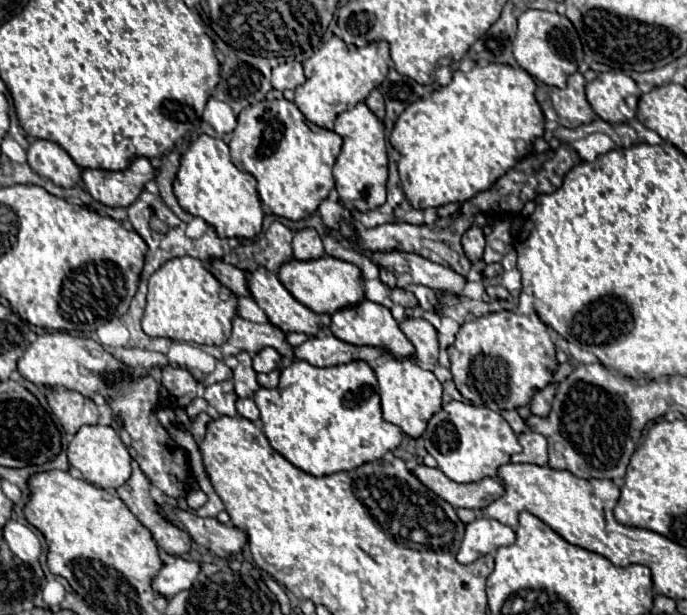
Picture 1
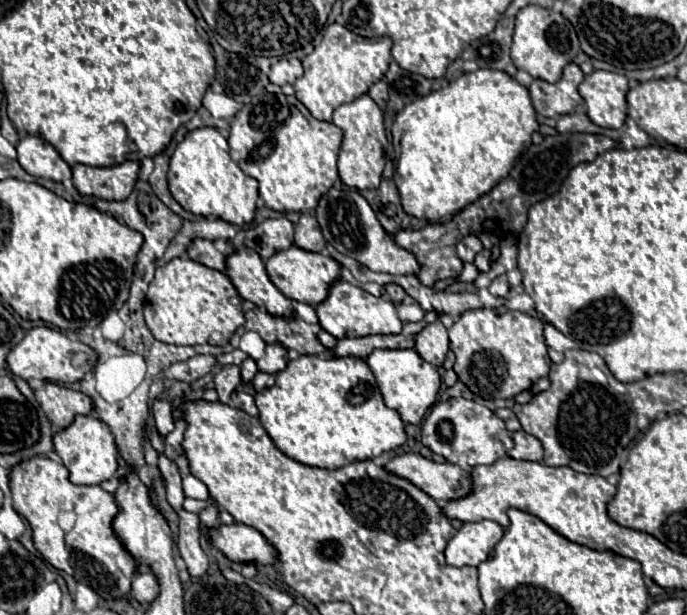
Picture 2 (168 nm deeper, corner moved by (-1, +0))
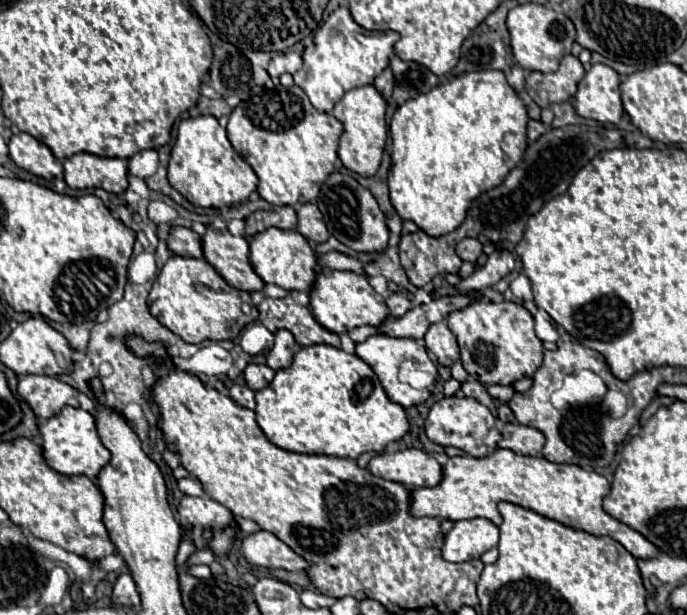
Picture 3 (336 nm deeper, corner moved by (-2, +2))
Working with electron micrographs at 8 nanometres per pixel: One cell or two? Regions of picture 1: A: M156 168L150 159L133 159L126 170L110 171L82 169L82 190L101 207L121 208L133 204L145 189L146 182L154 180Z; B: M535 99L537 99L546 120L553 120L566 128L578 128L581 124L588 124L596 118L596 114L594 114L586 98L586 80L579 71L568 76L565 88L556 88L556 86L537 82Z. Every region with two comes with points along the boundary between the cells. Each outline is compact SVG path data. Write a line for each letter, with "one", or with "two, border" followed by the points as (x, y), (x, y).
A: one
B: one

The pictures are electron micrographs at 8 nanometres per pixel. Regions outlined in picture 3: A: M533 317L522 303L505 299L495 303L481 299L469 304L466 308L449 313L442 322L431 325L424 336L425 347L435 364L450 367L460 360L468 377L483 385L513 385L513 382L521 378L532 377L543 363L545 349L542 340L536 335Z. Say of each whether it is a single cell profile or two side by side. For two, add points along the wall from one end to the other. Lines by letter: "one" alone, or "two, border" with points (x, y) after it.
A: two, border (446, 318), (448, 329), (455, 336), (460, 359)

